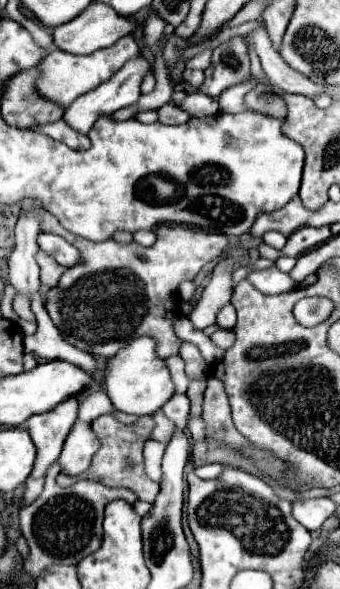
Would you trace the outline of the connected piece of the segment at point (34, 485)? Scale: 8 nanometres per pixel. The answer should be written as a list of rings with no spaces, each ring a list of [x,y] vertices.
[[[70,397],[58,403],[54,409],[46,413],[38,413],[26,421],[28,433],[38,449],[38,457],[34,463],[34,471],[26,481],[26,491],[22,495],[22,505],[32,503],[44,487],[44,473],[54,463],[62,451],[62,439],[66,439],[70,427],[78,417],[78,399]]]

